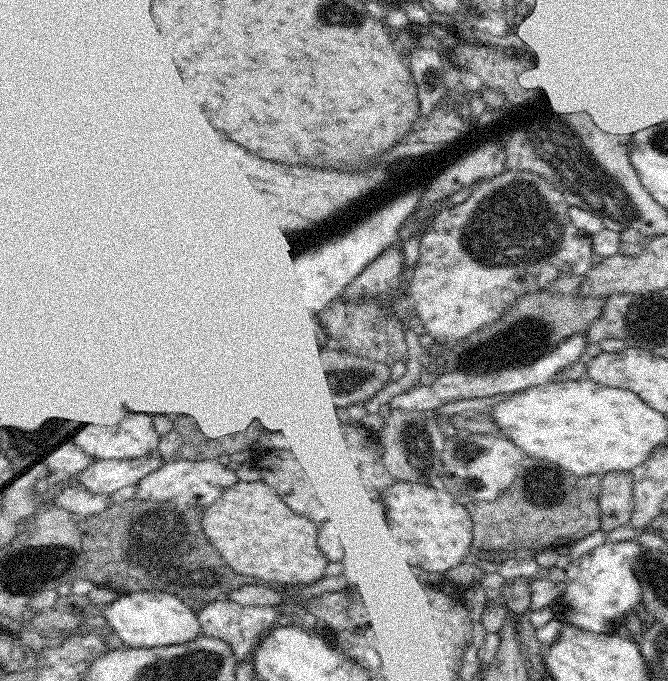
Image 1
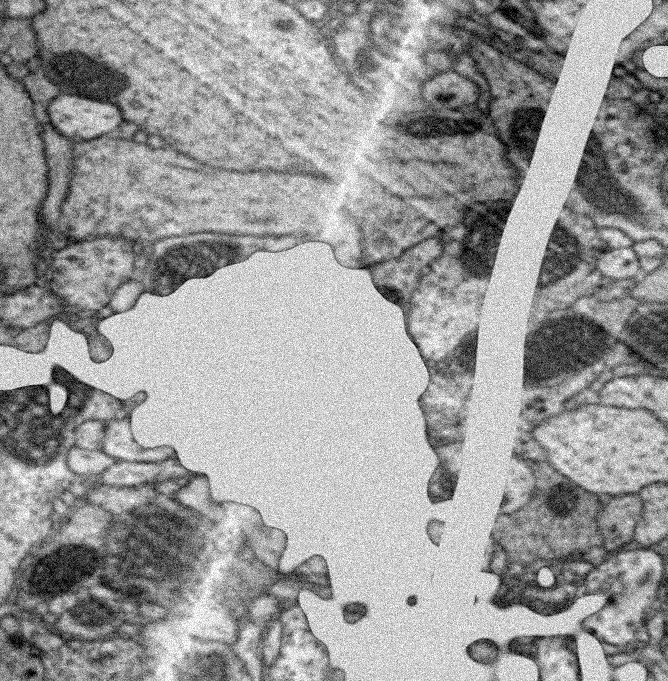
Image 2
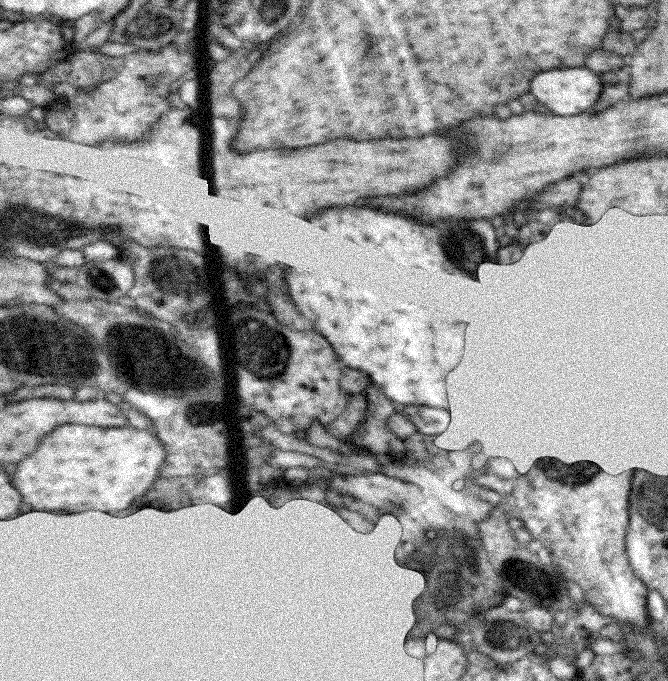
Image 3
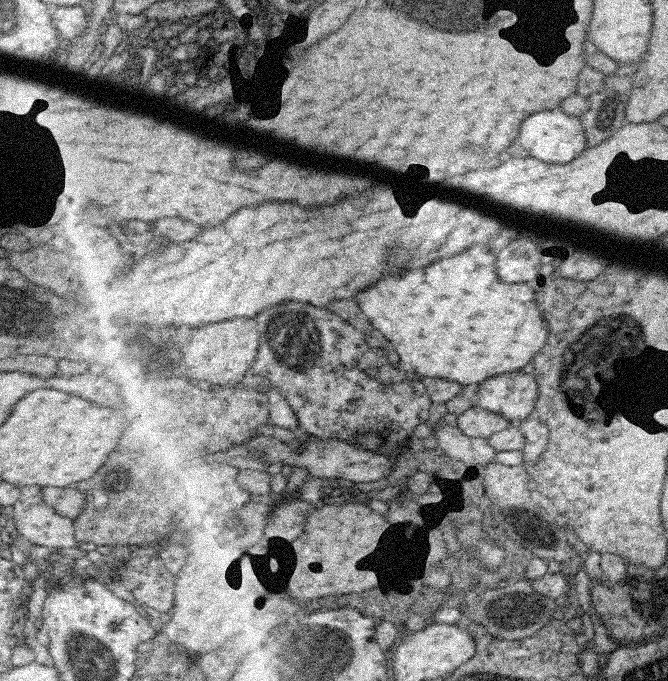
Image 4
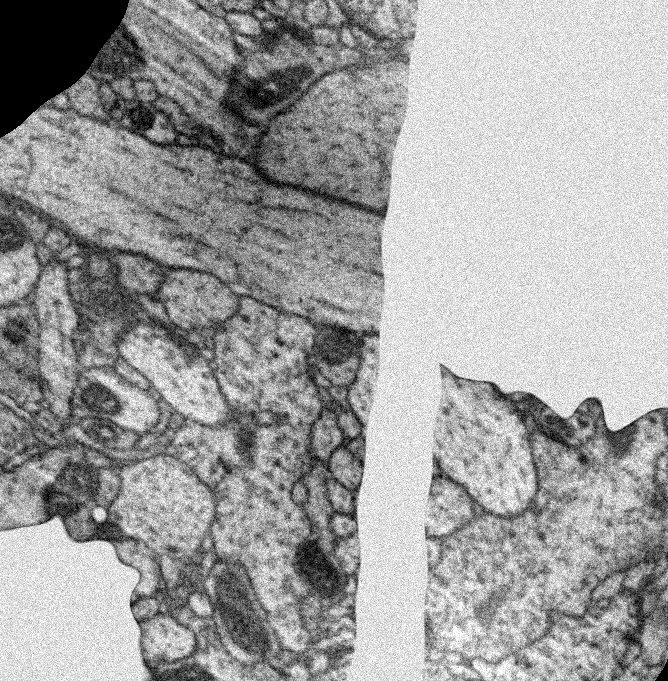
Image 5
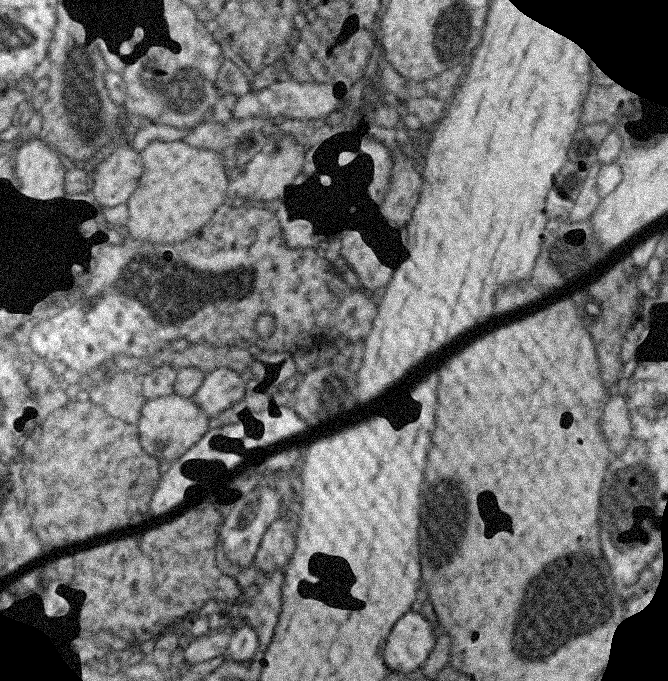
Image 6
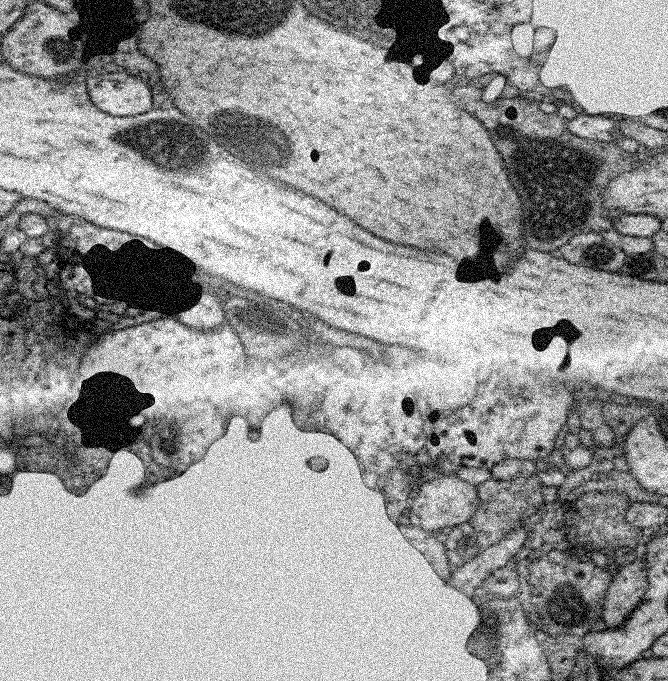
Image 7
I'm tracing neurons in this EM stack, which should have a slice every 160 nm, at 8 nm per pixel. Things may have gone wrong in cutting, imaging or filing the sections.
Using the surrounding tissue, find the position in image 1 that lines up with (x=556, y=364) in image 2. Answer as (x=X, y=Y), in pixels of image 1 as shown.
(x=541, y=345)

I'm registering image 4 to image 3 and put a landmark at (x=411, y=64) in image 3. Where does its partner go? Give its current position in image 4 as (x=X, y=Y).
(x=402, y=125)

